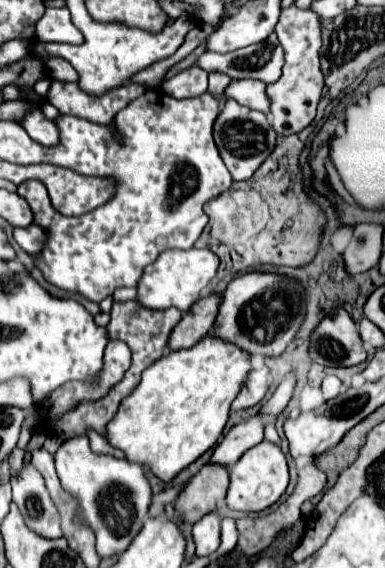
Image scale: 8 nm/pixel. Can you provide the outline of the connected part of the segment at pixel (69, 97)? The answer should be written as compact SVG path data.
M52 81L46 99L62 115L76 115L92 123L108 125L118 111L128 107L136 99L136 95L142 95L144 91L146 91L144 87L136 83L128 83L128 85L120 85L120 89L116 91L108 91L100 97L92 97L88 93L82 93L82 89L76 83Z

